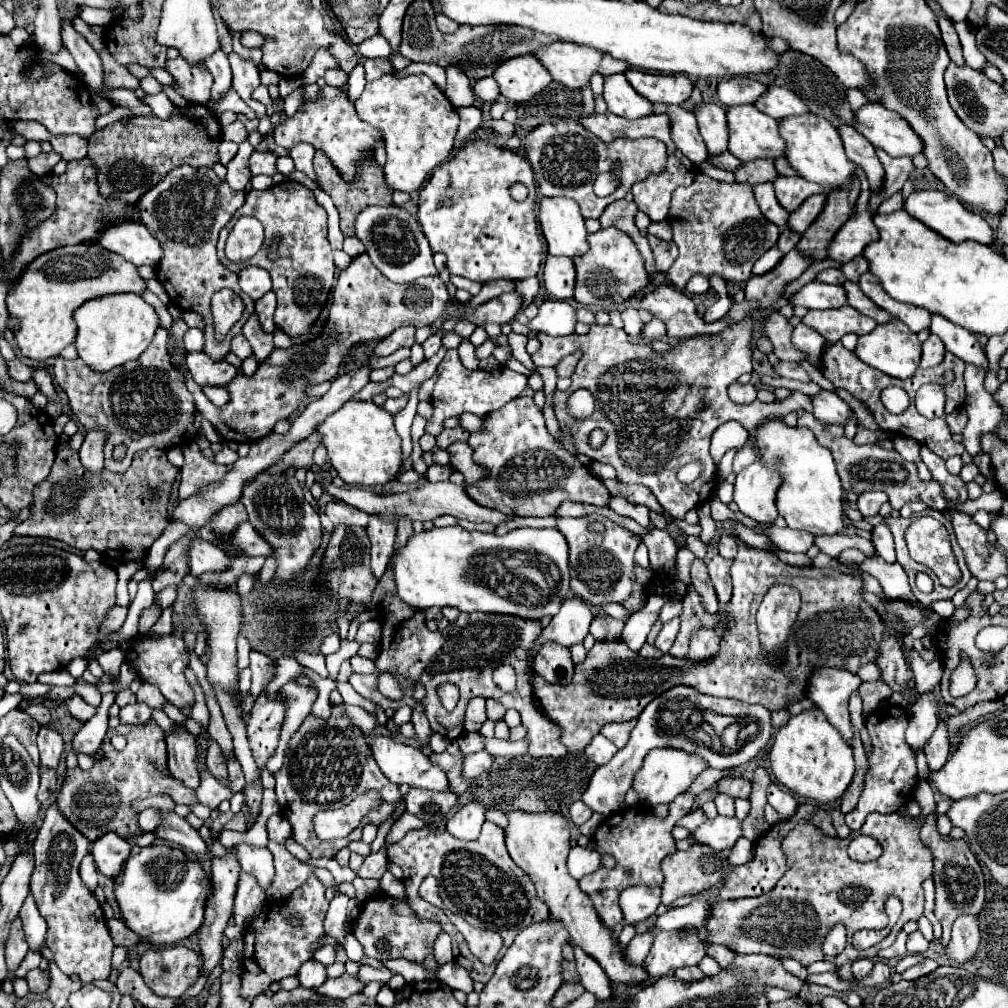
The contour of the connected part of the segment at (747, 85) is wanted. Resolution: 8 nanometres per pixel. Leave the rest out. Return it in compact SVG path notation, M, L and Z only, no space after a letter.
M739 76L739 78L729 78L719 82L717 86L717 96L721 104L725 106L737 106L737 104L753 104L761 94L767 90L765 84Z

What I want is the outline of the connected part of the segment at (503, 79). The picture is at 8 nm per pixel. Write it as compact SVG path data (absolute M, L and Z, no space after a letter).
M535 56L511 58L503 62L493 76L501 88L501 96L509 102L527 102L553 82L549 70Z

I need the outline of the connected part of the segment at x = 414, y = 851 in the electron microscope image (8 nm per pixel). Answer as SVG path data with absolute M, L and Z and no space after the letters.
M493 822L483 824L481 836L475 842L457 840L445 830L445 826L439 826L433 830L411 830L405 834L405 838L387 848L387 858L397 866L401 866L403 870L403 883L413 912L423 920L441 922L443 932L447 932L453 938L455 962L469 972L473 982L483 982L483 984L489 982L495 966L469 966L471 952L467 948L467 942L461 938L459 932L455 932L455 926L449 920L438 921L437 908L421 898L418 890L425 879L425 874L435 874L435 878L441 884L443 902L447 906L453 904L451 912L465 918L475 928L499 932L501 938L505 938L505 950L507 950L513 944L517 932L521 932L525 926L531 926L533 922L549 920L549 912L547 906L537 898L531 878L523 870L519 870L519 866L509 858L503 836L505 832Z

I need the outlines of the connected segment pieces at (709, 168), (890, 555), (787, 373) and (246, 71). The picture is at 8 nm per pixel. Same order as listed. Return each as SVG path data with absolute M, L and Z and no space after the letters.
M707 160L705 162L702 162L698 169L701 173L708 175L709 177L723 181L723 182L734 182L735 176L732 172L717 168L713 165L711 165Z
M892 510L891 514L884 518L879 526L873 528L873 538L871 538L877 554L889 564L895 562L895 548L893 548L893 536L891 536L891 532L887 528L887 520L898 517L900 517L899 511Z
M779 360L779 362L773 366L773 370L775 370L779 376L783 376L783 378L795 378L795 380L801 380L801 382L809 382L807 372L805 372L799 364L781 362L781 360Z
M235 52L229 54L229 62L231 62L231 70L233 70L233 90L243 98L243 102L257 114L257 118L261 120L265 116L265 106L261 102L255 102L251 98L253 90L261 84L259 80L259 68L253 62L241 60Z

